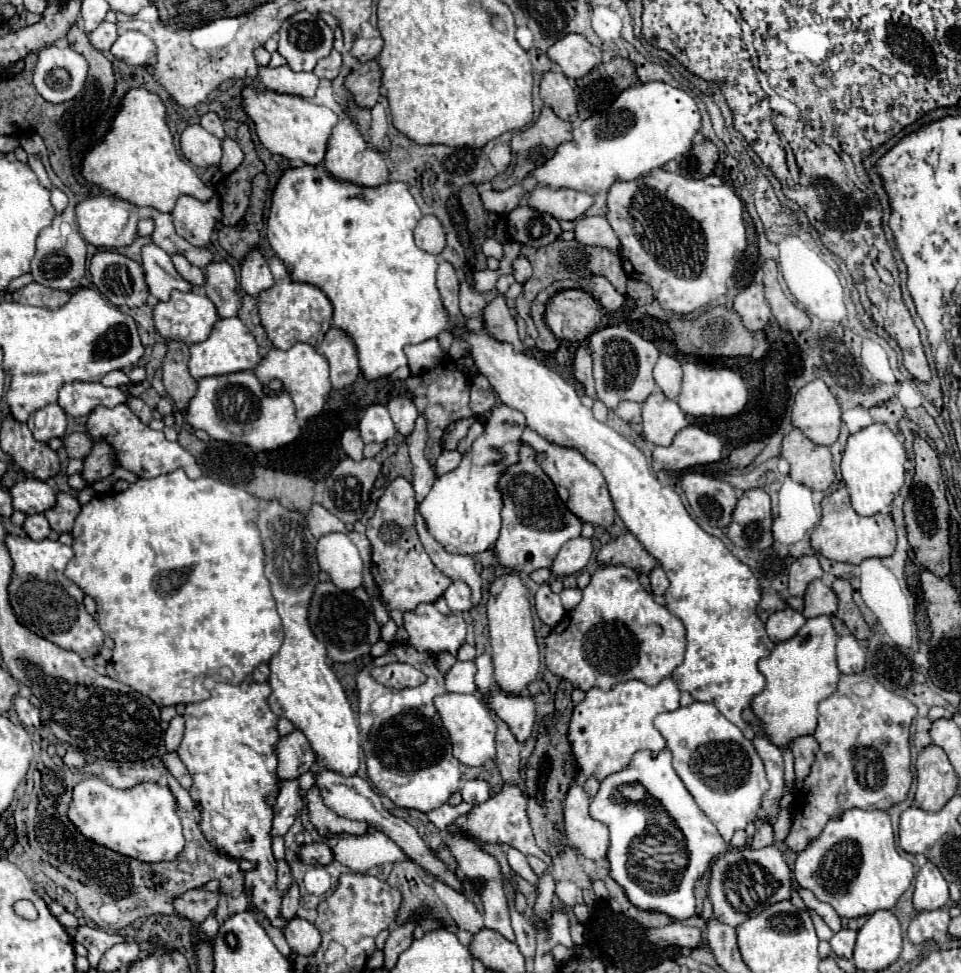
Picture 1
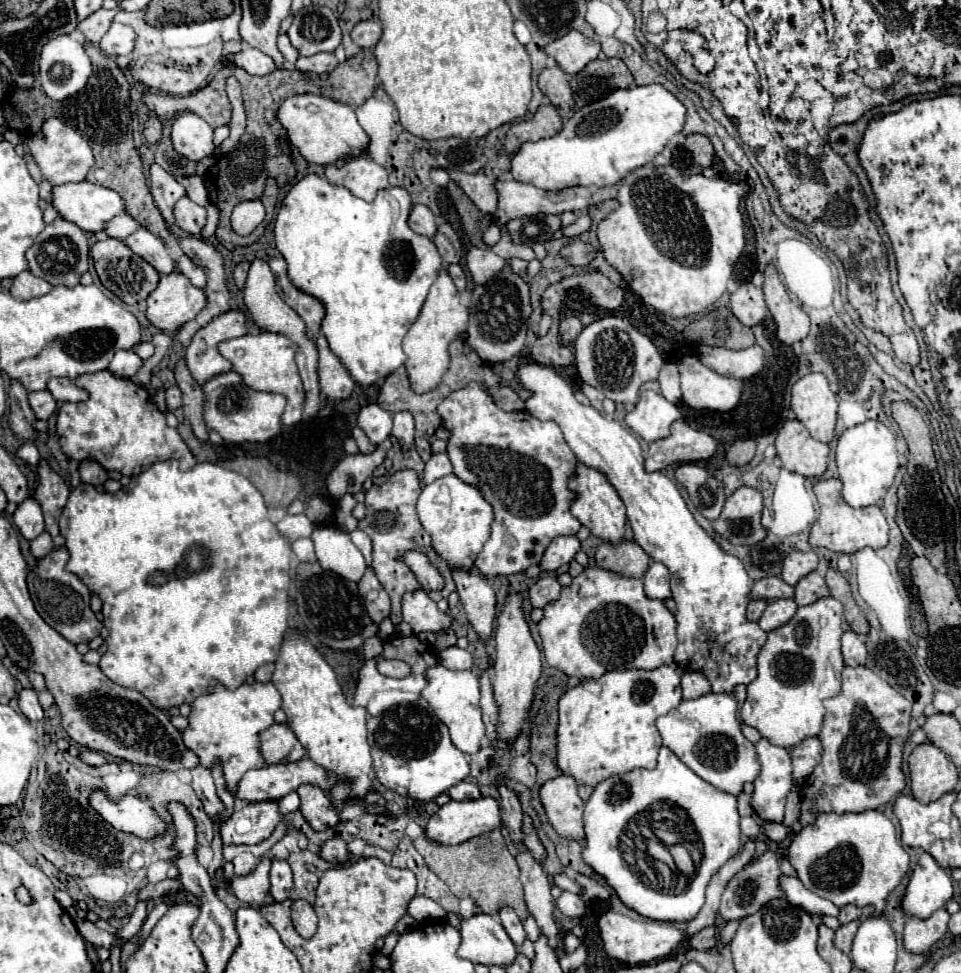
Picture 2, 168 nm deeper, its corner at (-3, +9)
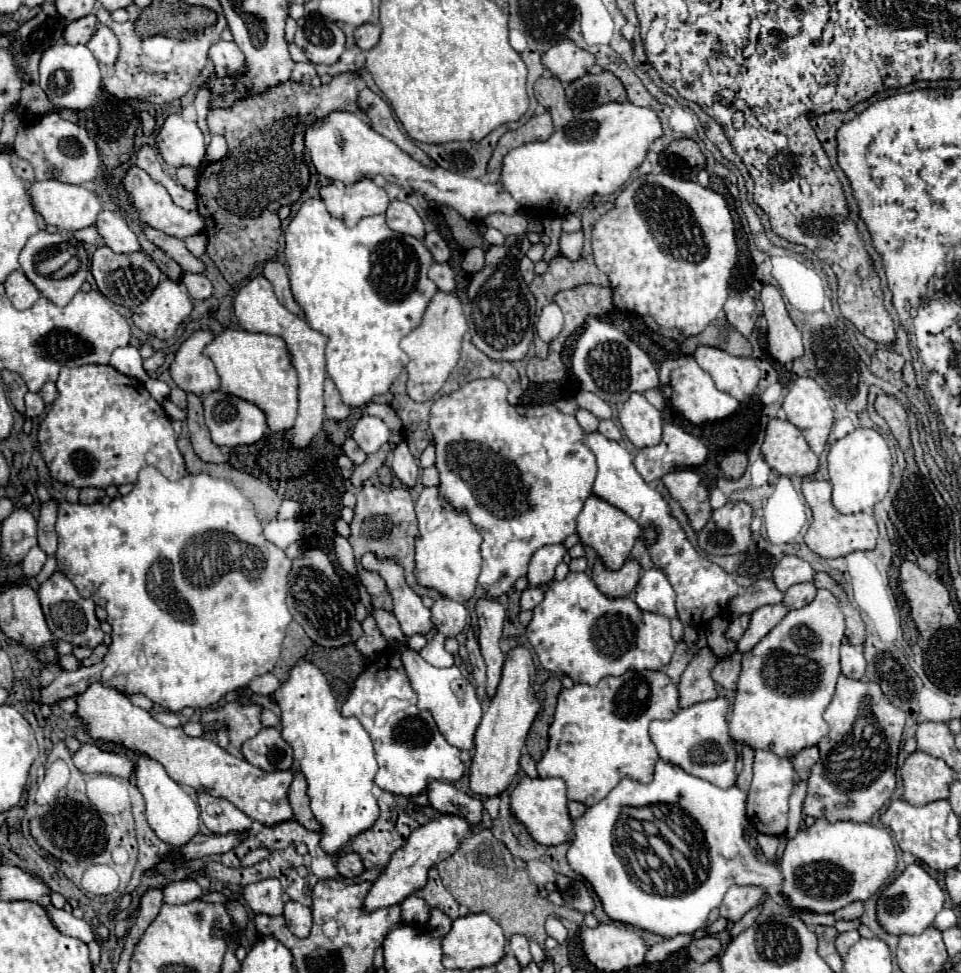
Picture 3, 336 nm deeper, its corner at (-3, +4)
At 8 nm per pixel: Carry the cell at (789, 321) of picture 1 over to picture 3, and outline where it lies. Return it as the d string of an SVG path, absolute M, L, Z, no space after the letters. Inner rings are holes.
M765 285L759 299L763 303L763 315L767 319L767 349L771 357L783 365L801 357L801 331L797 331L795 323L791 321L779 289Z

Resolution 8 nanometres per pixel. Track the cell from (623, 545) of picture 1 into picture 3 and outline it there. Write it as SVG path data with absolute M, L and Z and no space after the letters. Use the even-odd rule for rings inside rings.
M597 559L591 571L591 579L597 585L597 589L611 599L633 595L639 577L641 577L641 565L633 559L629 559L619 571L605 569L601 559Z

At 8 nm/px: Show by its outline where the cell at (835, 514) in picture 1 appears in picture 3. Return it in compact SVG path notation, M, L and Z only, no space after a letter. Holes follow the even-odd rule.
M803 481L801 493L807 499L813 511L813 523L805 535L805 543L811 551L821 557L845 557L851 551L867 551L875 547L877 541L877 523L869 513L843 515L831 503L831 485L827 481Z

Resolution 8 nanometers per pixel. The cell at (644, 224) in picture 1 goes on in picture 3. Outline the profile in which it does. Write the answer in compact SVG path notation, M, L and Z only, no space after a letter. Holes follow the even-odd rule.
M659 173L657 175L641 175L637 179L633 179L615 199L615 207L611 211L607 211L593 227L593 255L595 255L595 263L597 267L609 277L611 281L611 289L613 289L613 305L621 311L633 311L637 315L651 315L655 319L657 325L665 327L665 329L679 329L685 337L689 335L699 335L711 321L717 319L719 311L723 309L727 295L729 295L729 277L731 277L731 269L737 261L737 245L735 245L735 225L731 219L731 213L727 209L725 199L711 191L701 187L695 181L683 181L679 177L671 177L667 173Z

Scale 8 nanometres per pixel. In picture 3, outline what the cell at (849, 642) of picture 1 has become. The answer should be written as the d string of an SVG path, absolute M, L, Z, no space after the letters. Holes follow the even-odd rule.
M847 641L841 645L841 673L851 679L863 679L865 657L861 645L849 645Z

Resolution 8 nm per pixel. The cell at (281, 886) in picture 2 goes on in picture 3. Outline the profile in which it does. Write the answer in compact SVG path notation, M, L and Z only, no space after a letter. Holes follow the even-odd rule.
M265 879L245 887L243 897L255 913L283 915L283 889L277 879Z

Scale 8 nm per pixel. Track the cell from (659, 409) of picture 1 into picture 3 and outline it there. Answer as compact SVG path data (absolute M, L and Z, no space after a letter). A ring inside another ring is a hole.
M633 393L619 411L619 423L627 439L637 447L651 447L661 441L661 413L641 395Z

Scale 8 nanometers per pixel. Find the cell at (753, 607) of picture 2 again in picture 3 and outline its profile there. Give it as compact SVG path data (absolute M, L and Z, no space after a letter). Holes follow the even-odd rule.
M741 615L741 617L733 619L733 621L729 623L727 631L725 631L725 637L727 637L729 641L739 641L741 635L745 633L745 627L747 627L747 625L749 625L749 615Z

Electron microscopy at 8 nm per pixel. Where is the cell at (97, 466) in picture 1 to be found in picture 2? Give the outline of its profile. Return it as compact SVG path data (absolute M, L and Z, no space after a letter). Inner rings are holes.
M87 458L87 460L81 462L79 474L81 474L81 480L91 484L91 486L99 486L107 480L107 470L93 458Z

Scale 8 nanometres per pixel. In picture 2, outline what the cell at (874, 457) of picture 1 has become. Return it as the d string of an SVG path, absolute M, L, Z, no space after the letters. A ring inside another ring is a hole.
M867 420L847 428L837 444L837 470L843 482L843 498L853 508L881 504L899 470L899 450L895 434L879 420Z

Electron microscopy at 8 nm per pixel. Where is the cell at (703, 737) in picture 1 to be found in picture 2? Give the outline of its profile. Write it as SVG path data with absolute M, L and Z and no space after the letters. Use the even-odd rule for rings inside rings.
M709 692L695 700L683 700L675 710L657 718L657 728L663 744L683 764L687 764L699 778L731 796L739 796L743 786L753 782L761 772L755 746L741 734L737 702L731 694Z

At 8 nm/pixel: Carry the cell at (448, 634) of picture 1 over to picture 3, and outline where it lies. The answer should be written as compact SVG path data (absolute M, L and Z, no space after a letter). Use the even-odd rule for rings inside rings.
M367 553L361 557L361 565L363 569L377 571L385 579L393 597L393 615L397 617L405 637L415 633L429 633L433 629L429 609L421 603L421 597L405 583L403 571L397 567L397 563L393 563L393 559L379 561L375 555Z

